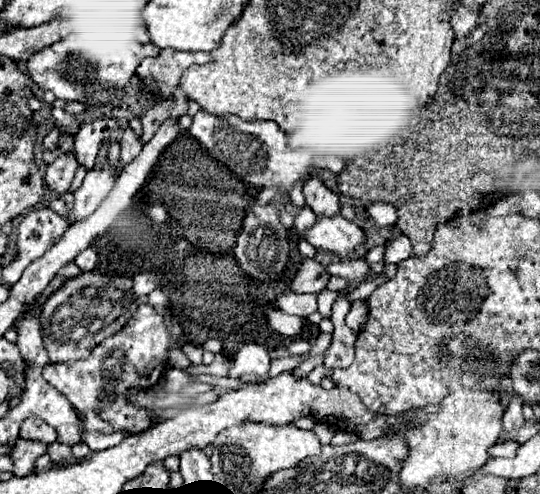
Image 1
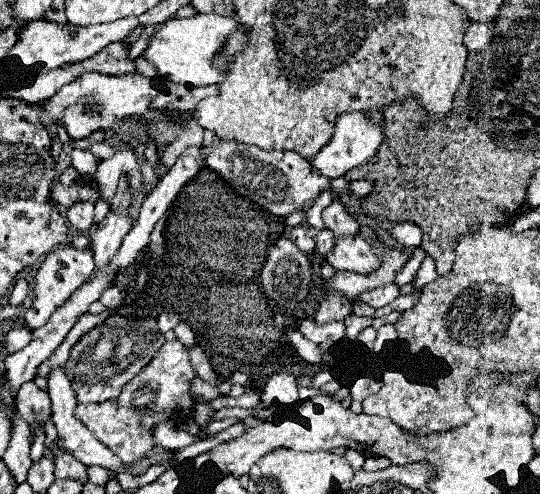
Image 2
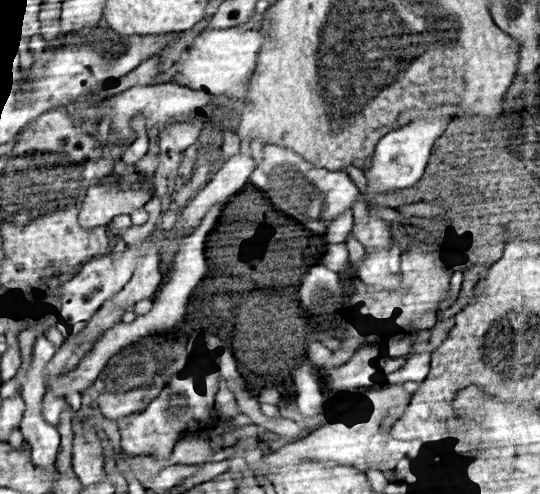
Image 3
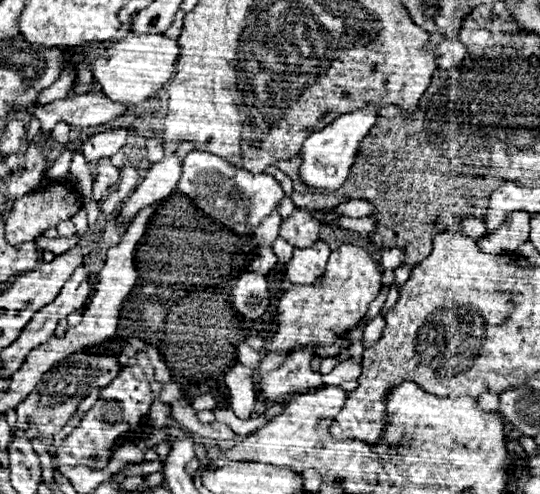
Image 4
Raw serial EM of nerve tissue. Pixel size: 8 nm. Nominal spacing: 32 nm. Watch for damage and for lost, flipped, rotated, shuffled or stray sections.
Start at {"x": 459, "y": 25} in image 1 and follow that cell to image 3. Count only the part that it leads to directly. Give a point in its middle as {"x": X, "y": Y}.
{"x": 530, "y": 57}

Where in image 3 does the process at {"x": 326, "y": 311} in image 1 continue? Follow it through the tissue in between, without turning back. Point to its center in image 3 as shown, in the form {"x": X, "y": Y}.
{"x": 402, "y": 347}

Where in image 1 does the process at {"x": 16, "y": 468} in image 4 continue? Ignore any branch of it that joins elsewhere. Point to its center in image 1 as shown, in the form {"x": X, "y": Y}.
{"x": 33, "y": 429}

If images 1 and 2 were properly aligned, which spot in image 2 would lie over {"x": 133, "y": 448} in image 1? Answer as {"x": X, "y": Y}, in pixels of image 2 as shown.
{"x": 167, "y": 485}

